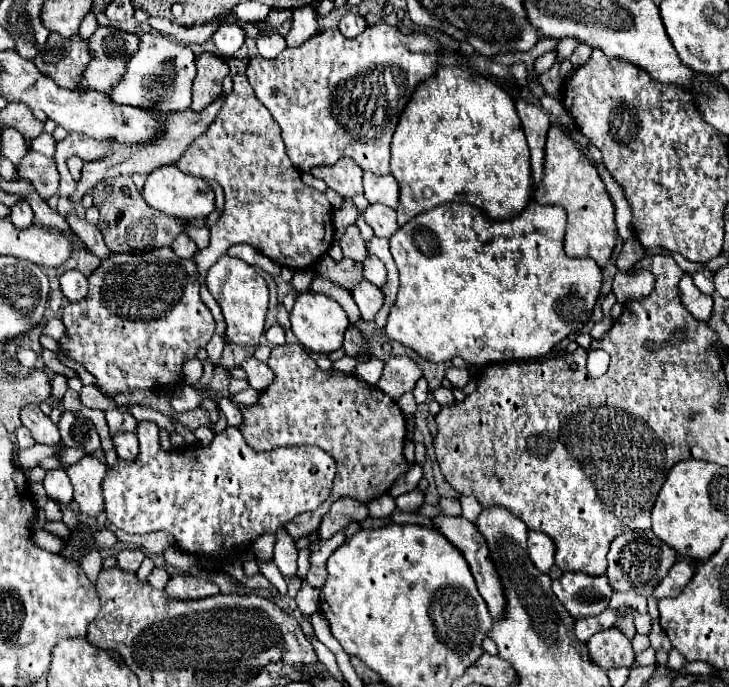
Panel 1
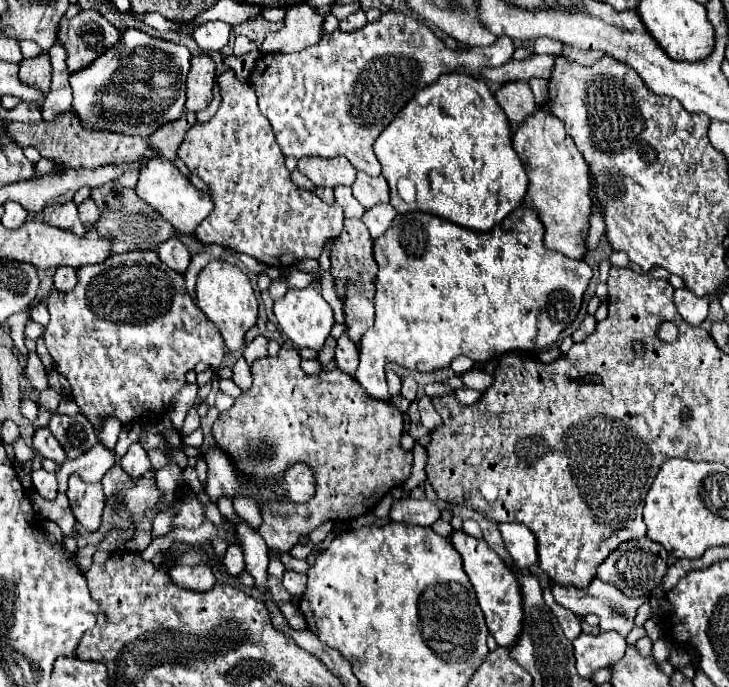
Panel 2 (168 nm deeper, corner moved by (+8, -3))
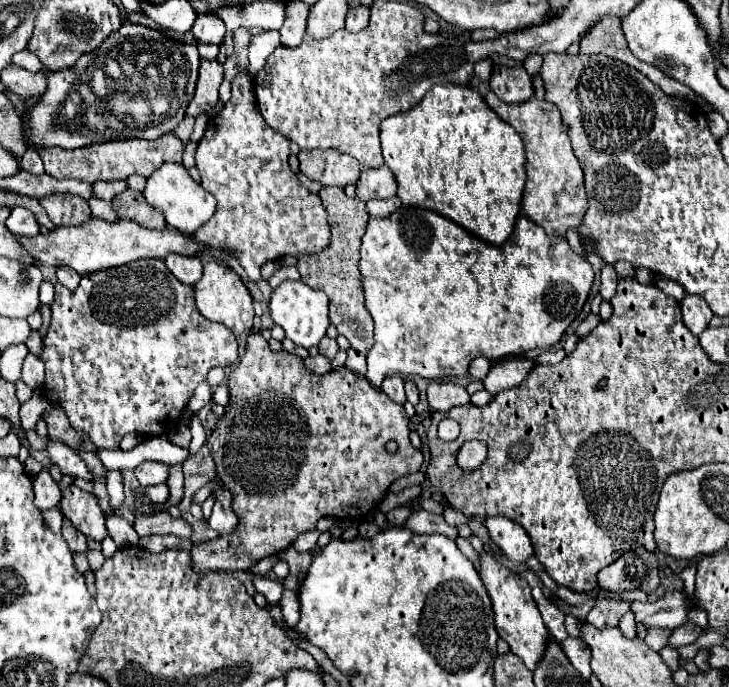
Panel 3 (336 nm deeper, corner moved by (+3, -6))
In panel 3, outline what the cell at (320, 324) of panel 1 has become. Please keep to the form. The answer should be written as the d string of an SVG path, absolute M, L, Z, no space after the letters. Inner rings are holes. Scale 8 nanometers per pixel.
M283 281L277 289L273 289L271 301L269 301L269 313L271 313L271 319L279 327L283 327L285 337L305 349L317 345L325 337L325 329L329 327L327 295L317 289L311 289L303 281Z

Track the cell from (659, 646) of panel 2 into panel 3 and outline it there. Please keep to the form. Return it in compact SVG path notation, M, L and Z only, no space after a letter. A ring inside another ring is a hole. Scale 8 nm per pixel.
M649 627L647 629L647 637L645 637L645 643L653 649L653 651L661 651L667 641L669 641L669 635L671 631L669 629L661 629L661 627Z

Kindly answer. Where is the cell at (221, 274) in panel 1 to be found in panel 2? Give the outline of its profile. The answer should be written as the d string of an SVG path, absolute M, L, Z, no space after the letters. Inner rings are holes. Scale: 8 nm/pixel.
M212 260L198 274L196 294L198 294L200 310L216 324L228 350L234 352L234 350L244 348L246 346L246 332L252 326L256 326L256 318L258 318L258 302L256 302L256 294L252 290L250 278L234 264L228 264L224 260Z

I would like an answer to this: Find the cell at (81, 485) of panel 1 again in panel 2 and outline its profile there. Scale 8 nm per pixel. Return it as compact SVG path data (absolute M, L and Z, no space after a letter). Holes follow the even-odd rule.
M70 474L66 494L68 494L68 500L70 500L70 508L74 512L74 518L88 532L96 532L100 528L102 510L104 510L104 504L106 504L102 484L100 482L88 484L88 482L80 480L80 476Z

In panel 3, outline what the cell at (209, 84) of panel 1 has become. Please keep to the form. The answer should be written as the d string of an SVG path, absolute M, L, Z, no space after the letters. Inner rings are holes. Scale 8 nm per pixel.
M203 59L199 67L199 81L197 81L195 97L187 107L189 117L197 117L217 105L221 81L223 81L223 65L219 61Z

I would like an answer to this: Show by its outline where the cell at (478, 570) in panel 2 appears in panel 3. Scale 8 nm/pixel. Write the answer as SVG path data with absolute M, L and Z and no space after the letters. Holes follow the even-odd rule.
M481 553L481 579L489 591L489 597L493 601L495 609L495 627L501 639L505 639L511 647L511 651L523 659L525 667L533 671L547 649L547 635L545 625L541 623L541 613L537 611L537 605L533 603L533 597L529 595L531 587L523 577L515 577L509 569L499 565L491 553Z

